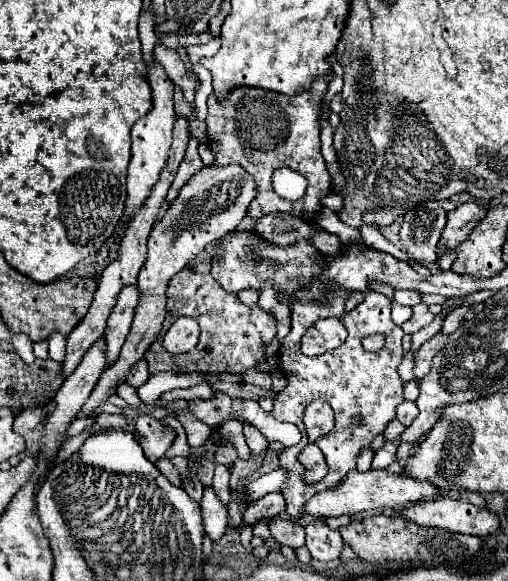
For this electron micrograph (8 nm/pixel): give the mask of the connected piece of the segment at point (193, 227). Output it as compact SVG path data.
M238 164L206 166L186 182L186 186L180 190L180 196L168 206L164 218L154 224L154 230L148 238L148 258L138 274L140 300L134 310L132 330L120 350L120 358L114 362L114 366L102 372L82 412L92 412L100 404L104 404L116 392L118 384L124 382L132 364L144 358L146 350L160 334L166 316L166 288L170 278L178 274L192 258L196 258L196 254L200 254L210 242L230 234L246 218L248 206L256 198L256 194L258 188L254 178Z

